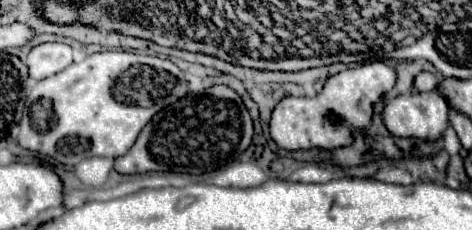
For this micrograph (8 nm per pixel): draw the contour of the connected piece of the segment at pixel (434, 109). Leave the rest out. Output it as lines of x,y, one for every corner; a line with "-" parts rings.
410,93
388,101
382,113
394,137
436,141
448,129
448,103
438,93

